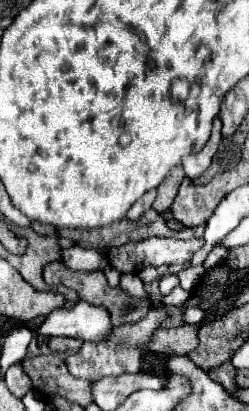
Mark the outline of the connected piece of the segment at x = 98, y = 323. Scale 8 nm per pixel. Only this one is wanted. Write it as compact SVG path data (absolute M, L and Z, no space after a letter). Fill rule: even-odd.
M78 301L74 307L54 309L40 325L38 333L46 337L74 337L82 341L100 341L112 329L110 315L104 307Z

